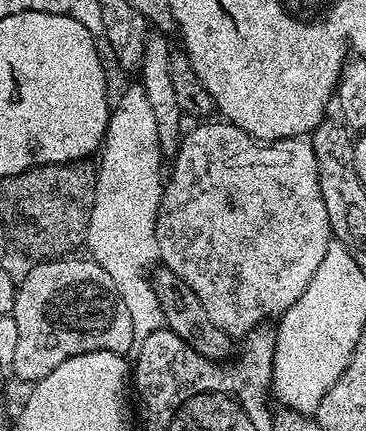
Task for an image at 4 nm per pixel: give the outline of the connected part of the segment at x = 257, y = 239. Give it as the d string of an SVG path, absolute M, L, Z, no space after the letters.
M202 121L194 128L187 130L183 134L182 141L178 145L178 154L173 156L172 163L174 168L171 169L170 175L165 180L162 189L162 200L160 201L160 209L156 217L156 241L158 242L158 258L168 269L172 269L172 273L176 273L176 277L180 277L184 281L184 285L188 285L188 289L192 289L192 293L196 293L196 297L200 297L200 301L204 304L204 310L208 312L208 317L212 317L212 321L216 324L216 329L224 329L224 333L231 337L244 337L248 332L254 331L257 327L263 326L270 318L281 316L292 305L296 305L296 301L304 293L304 289L308 289L308 285L312 281L312 277L316 273L316 269L320 269L320 261L324 261L324 257L328 253L328 249L332 245L332 236L330 234L330 222L328 221L328 209L324 205L324 197L320 193L320 181L318 180L318 166L316 165L316 153L312 149L309 138L299 137L297 139L278 139L274 143L262 143L259 140L251 139L248 133L241 131L239 127L225 121Z

